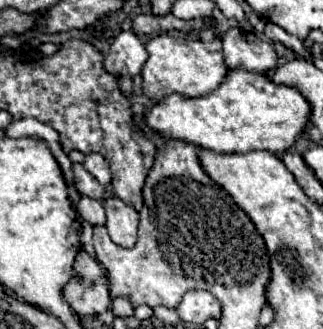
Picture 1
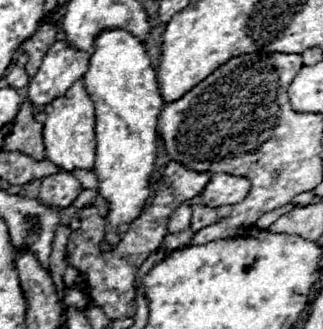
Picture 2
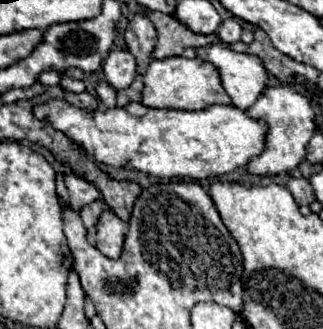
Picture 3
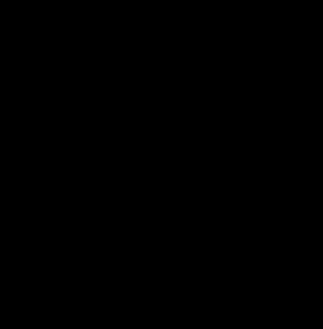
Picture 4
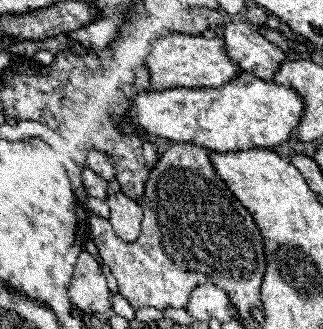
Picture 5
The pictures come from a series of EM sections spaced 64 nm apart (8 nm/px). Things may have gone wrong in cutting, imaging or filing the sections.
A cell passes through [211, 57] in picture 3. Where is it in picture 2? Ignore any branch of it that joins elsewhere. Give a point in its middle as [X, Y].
[61, 64]

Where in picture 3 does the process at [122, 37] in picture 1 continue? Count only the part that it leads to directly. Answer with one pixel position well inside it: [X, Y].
[120, 67]

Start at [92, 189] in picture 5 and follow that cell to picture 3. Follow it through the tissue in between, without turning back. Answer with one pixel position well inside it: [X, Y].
[89, 216]

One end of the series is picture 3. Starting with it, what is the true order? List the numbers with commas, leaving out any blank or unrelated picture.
3, 2, 5, 1

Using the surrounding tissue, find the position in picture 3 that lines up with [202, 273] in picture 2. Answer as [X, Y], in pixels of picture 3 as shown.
[27, 211]

